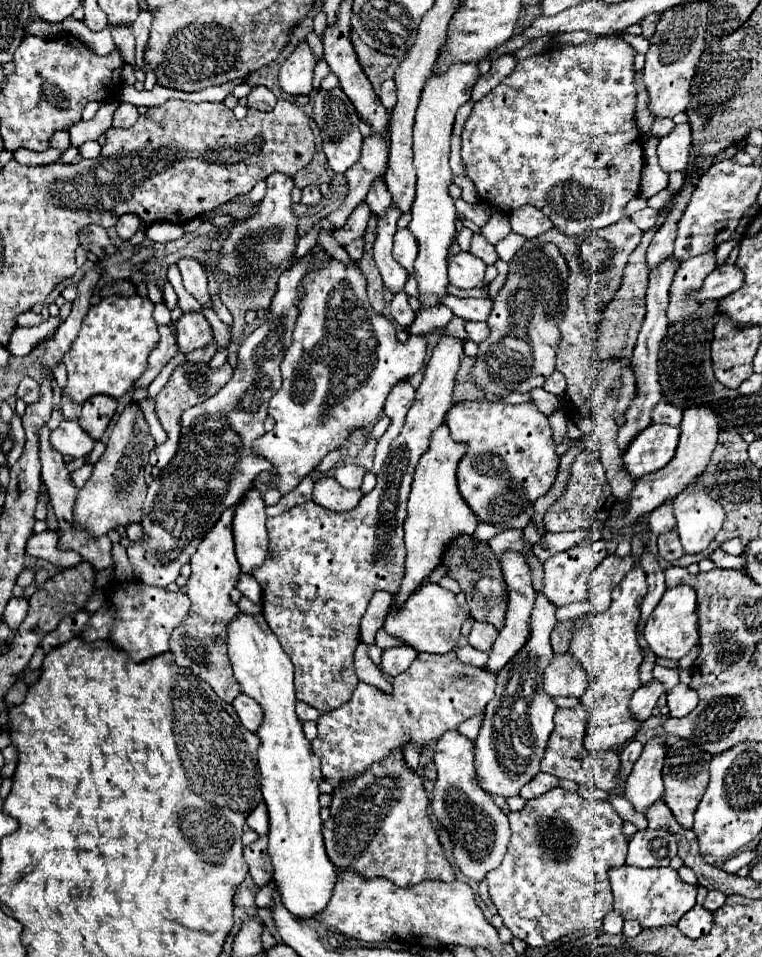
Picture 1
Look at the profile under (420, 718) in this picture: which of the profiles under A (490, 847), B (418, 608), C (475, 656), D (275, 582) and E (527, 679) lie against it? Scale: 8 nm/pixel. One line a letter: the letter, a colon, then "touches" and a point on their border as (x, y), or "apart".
A: touches (444, 733)
B: touches (437, 653)
C: touches (467, 662)
D: touches (344, 703)
E: touches (493, 694)

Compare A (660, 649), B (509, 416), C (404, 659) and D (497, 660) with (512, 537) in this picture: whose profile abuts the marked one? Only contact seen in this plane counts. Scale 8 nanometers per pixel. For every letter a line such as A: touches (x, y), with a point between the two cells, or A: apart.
A: apart
B: touches (513, 528)
C: apart
D: touches (511, 549)

